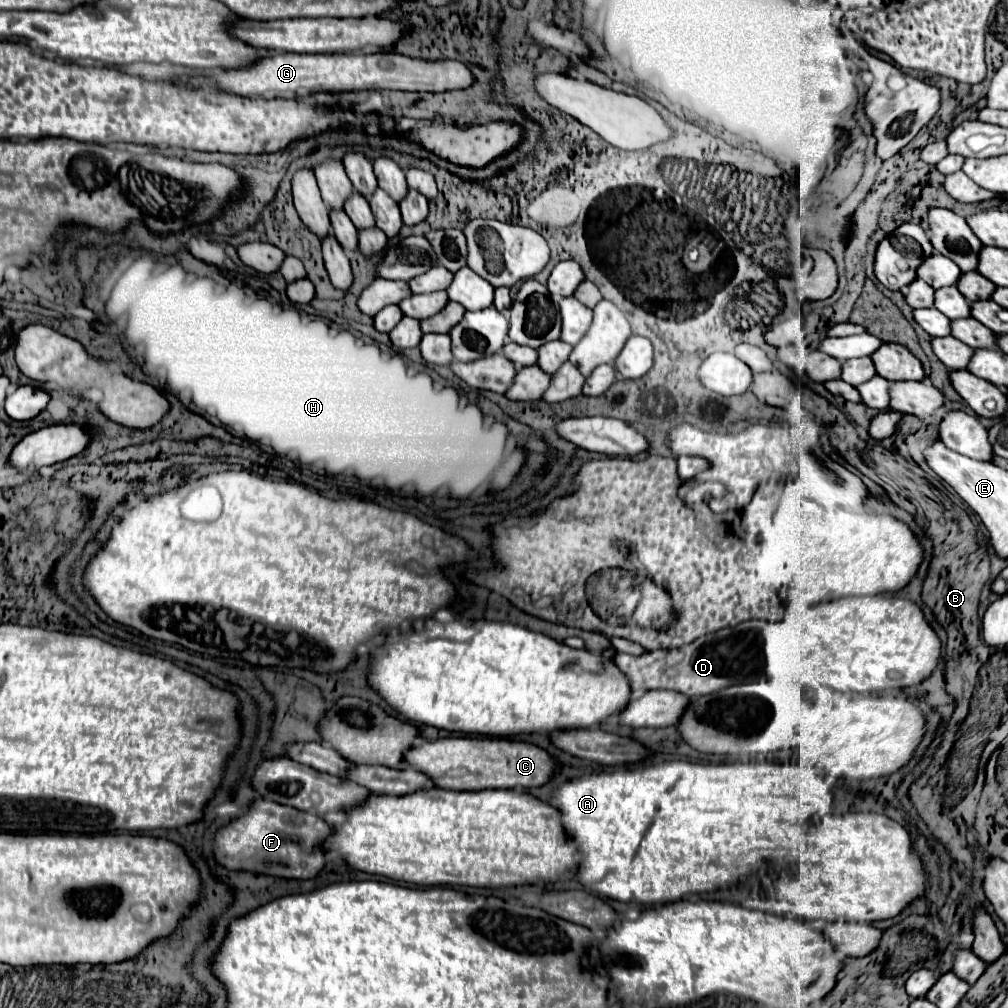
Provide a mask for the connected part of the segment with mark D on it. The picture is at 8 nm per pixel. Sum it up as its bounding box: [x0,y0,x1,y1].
[614,621,768,697]

